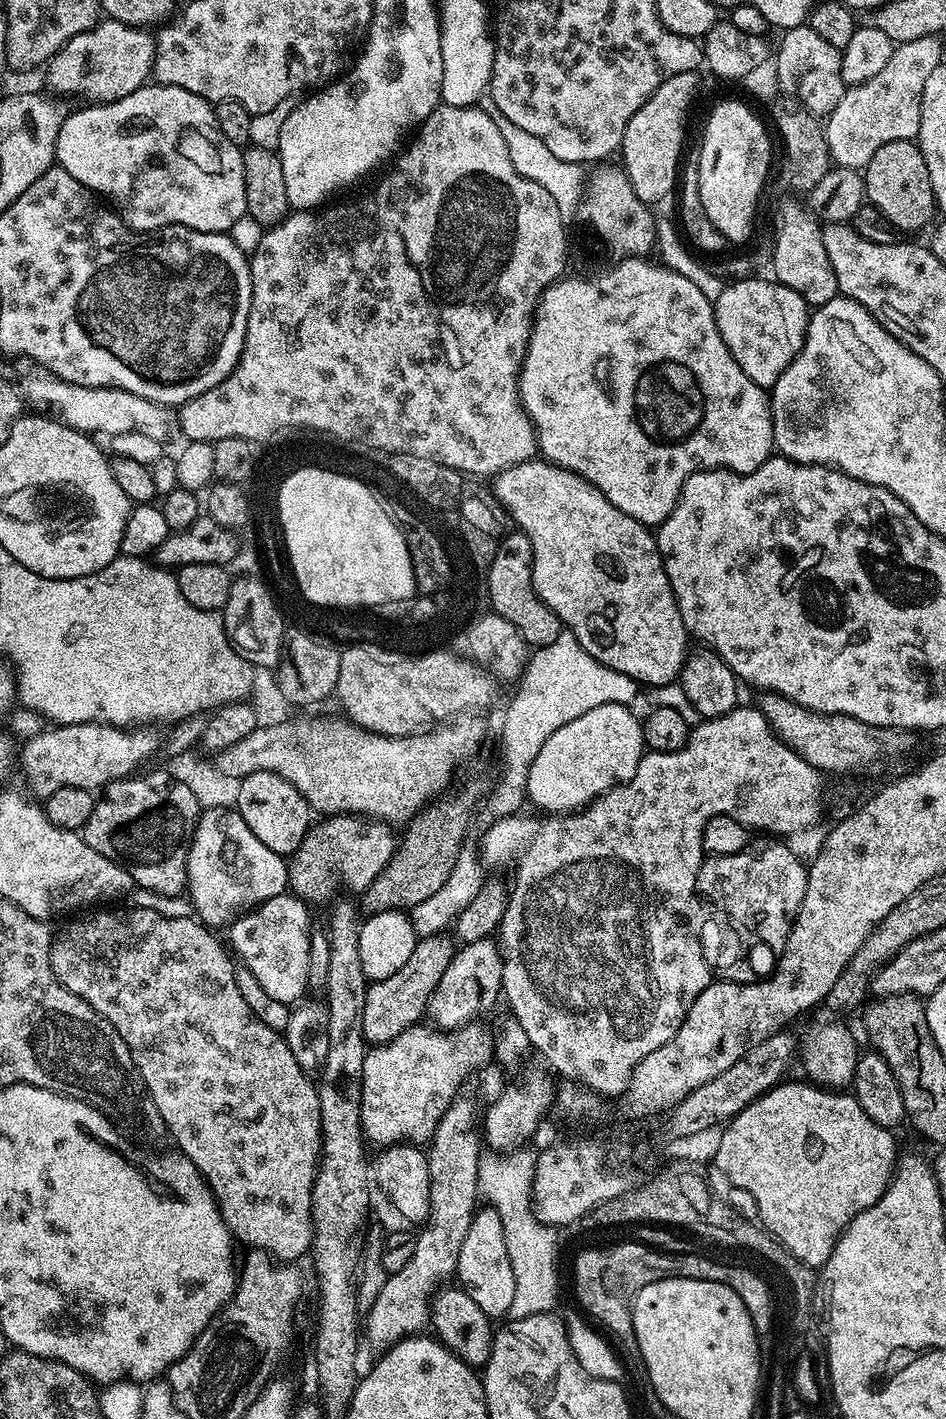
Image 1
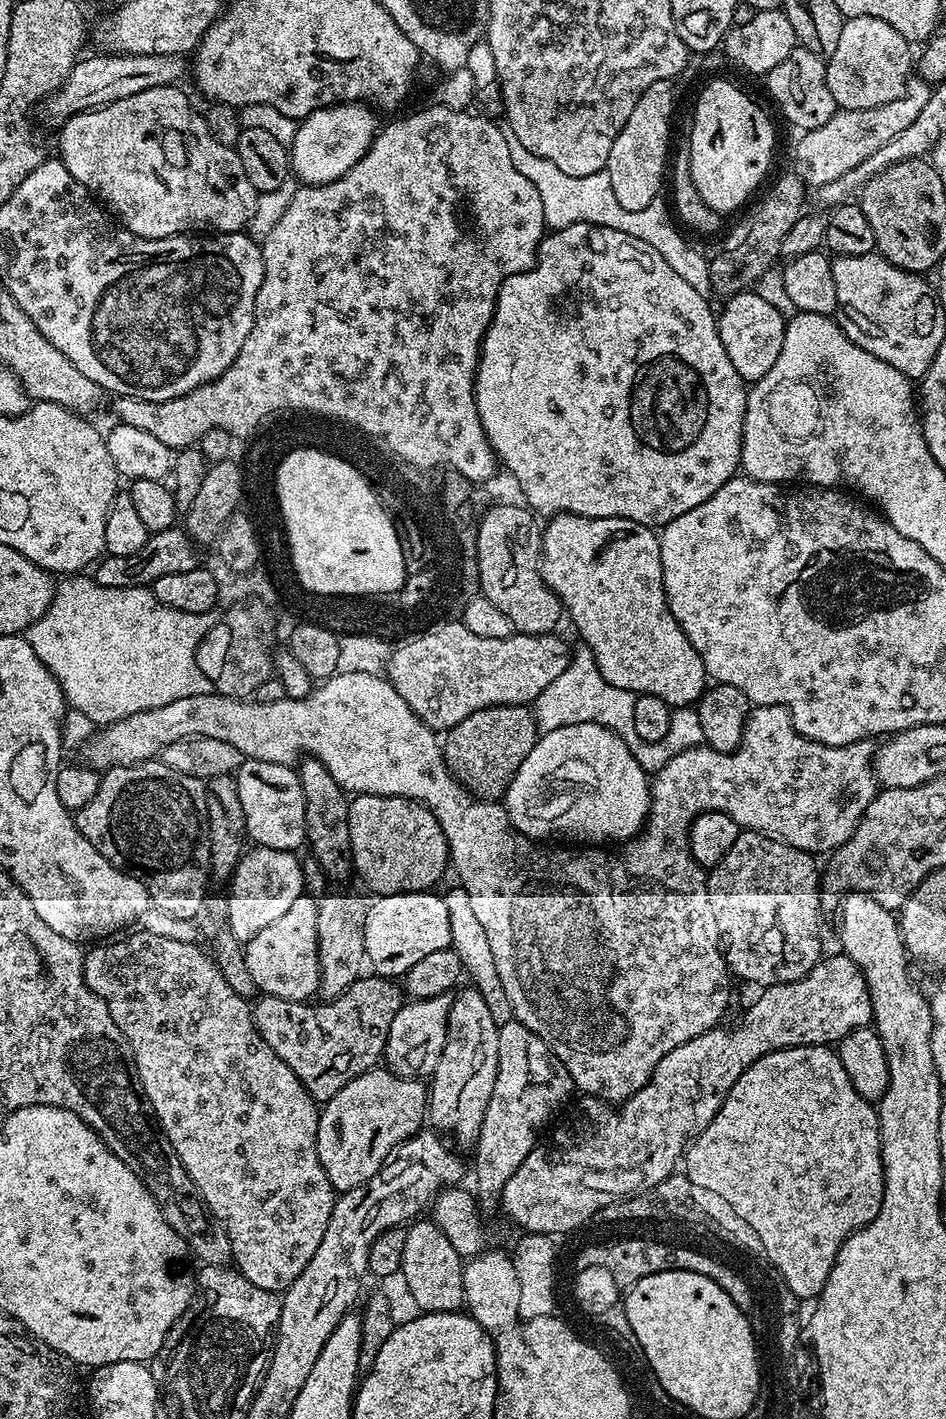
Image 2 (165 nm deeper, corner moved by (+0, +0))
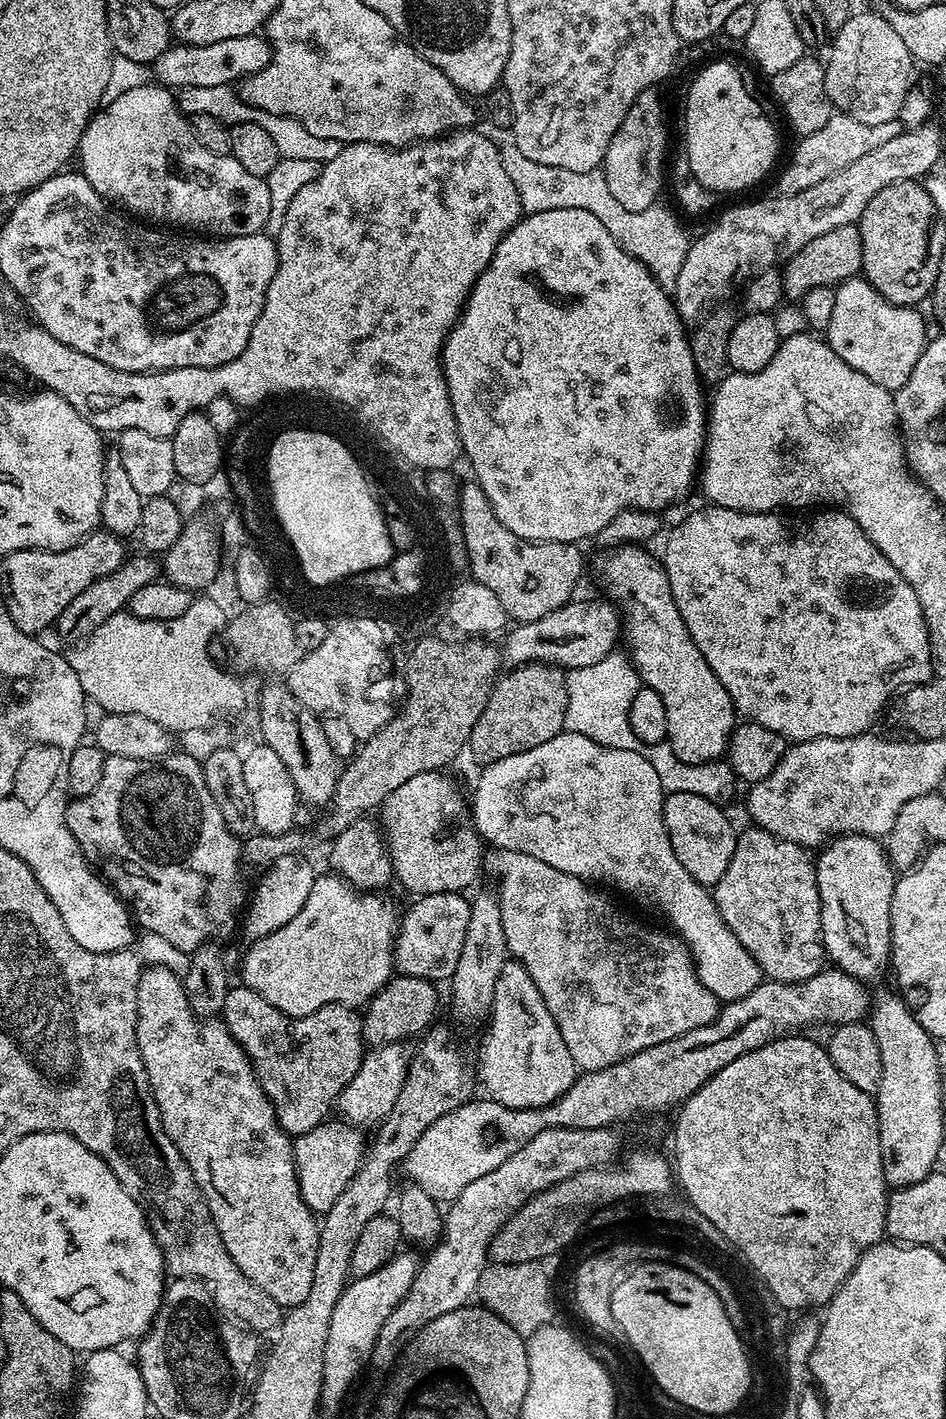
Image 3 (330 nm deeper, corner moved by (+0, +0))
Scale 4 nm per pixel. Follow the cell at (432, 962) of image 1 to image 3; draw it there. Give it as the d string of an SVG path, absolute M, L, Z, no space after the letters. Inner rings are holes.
M243 986L229 987L222 1023L244 1047L260 1085L276 1111L282 1130L295 1138L325 1123L334 1101L364 1061L364 1025L355 1007L327 1004L314 1014L293 1019L279 1012L266 998Z

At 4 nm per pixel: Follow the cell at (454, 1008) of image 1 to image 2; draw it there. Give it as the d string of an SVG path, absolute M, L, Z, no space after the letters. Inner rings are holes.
M448 994L401 1003L398 1014L394 1014L394 1022L390 1022L390 1034L384 1047L383 1059L391 1071L416 1078L432 1076L446 1046L451 1005L452 996Z

